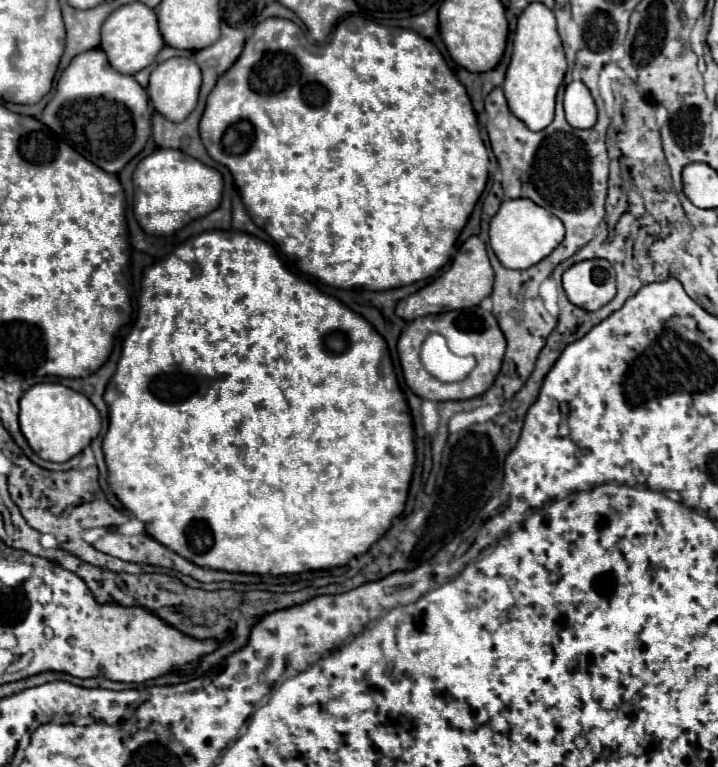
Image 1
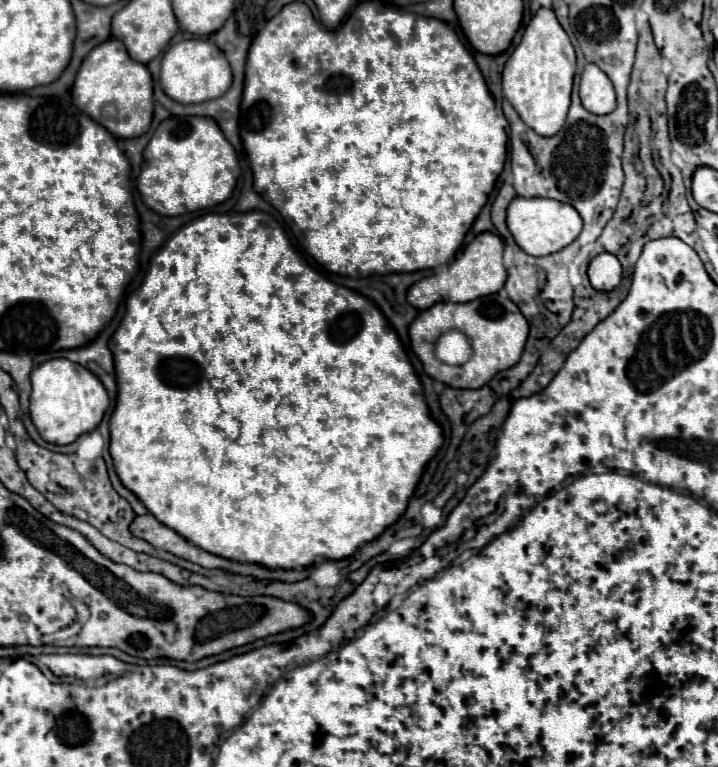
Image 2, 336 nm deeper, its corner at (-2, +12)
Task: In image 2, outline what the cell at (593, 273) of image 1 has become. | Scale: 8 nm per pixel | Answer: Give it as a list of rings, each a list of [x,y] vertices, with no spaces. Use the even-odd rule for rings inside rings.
[[[601,253],[591,259],[587,275],[597,291],[613,291],[621,281],[621,263],[613,253]]]

